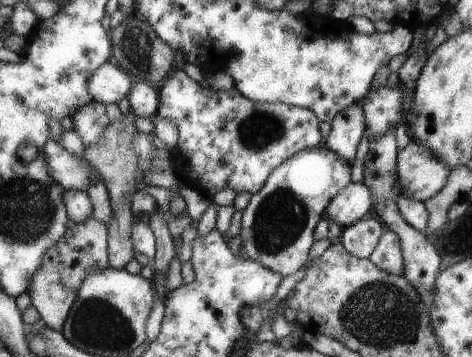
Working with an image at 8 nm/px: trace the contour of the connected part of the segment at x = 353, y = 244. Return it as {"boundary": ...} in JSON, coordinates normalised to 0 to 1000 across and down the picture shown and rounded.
{"boundary":[[[780,602],[722,641],[718,681],[754,723],[778,723],[794,697],[816,636]]]}

